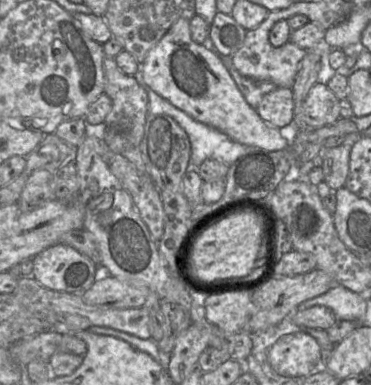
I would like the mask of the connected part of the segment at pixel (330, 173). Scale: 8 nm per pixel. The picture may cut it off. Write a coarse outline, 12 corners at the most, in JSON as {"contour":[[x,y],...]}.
{"contour":[[351,147],[322,151],[324,181],[345,186]]}

